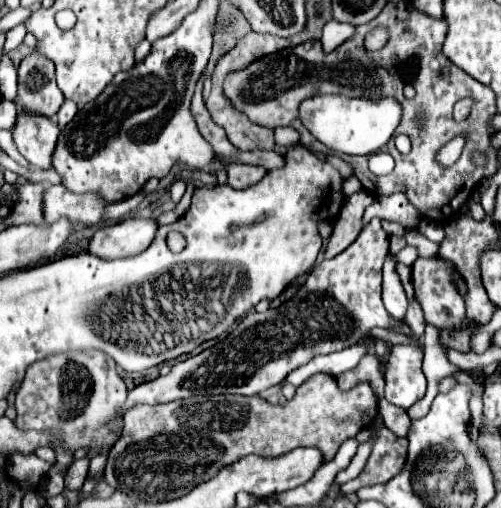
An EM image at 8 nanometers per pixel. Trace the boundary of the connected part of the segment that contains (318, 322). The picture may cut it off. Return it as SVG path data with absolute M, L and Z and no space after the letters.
M372 219L348 249L334 259L324 259L312 269L306 283L292 295L292 299L270 311L272 319L264 319L264 313L250 313L224 341L218 341L196 357L174 363L168 375L156 377L154 381L136 385L128 391L128 399L120 413L124 415L138 403L156 405L192 395L260 395L268 387L280 385L290 371L308 363L316 355L328 355L358 345L370 337L370 331L376 327L390 329L396 321L388 315L380 299L382 265L386 255L388 237L380 227L380 219Z

